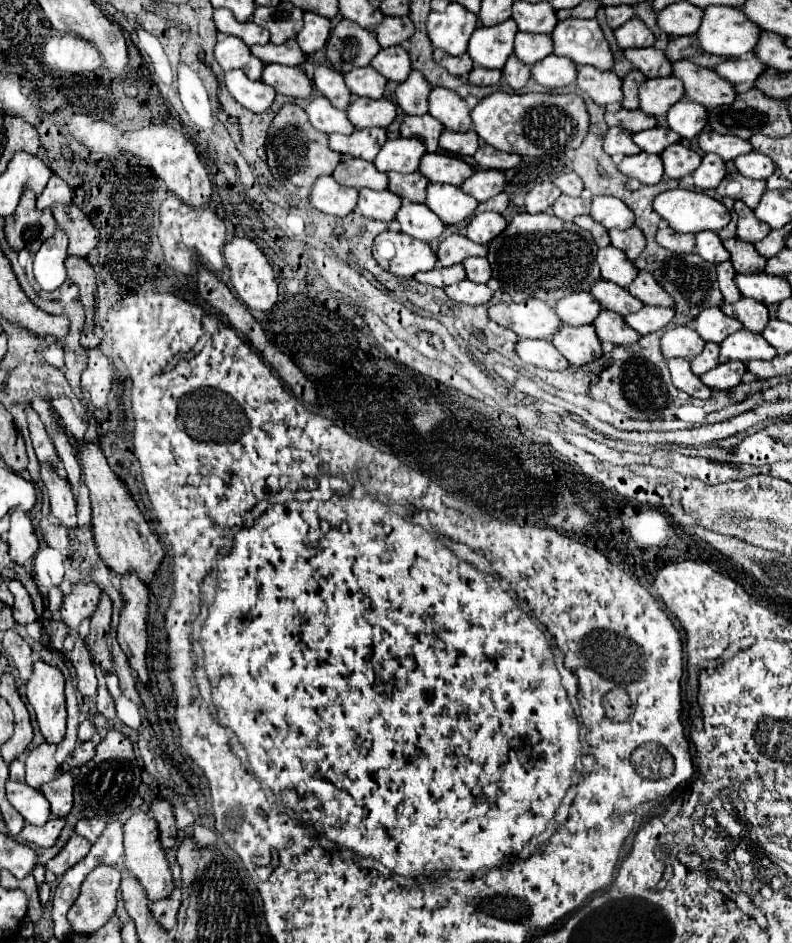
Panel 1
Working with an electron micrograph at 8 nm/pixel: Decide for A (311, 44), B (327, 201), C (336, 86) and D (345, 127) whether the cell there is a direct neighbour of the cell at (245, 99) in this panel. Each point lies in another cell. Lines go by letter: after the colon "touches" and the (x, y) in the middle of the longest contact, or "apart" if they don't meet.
A: apart
B: apart
C: apart
D: apart

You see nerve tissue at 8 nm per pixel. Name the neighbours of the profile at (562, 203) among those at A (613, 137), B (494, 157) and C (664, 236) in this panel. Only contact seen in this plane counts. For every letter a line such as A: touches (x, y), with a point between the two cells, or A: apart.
A: apart
B: apart
C: apart

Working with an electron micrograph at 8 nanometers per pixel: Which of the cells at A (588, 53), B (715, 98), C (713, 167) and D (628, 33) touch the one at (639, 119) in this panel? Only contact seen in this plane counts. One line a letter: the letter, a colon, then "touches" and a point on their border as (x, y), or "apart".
A: apart
B: apart
C: apart
D: apart

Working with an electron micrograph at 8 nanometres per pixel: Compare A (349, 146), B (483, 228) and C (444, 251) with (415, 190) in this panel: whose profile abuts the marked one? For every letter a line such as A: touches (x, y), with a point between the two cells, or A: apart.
A: apart
B: apart
C: apart

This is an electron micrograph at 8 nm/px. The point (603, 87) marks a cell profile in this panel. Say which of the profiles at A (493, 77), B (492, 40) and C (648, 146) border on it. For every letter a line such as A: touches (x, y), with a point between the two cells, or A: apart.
A: apart
B: apart
C: apart

